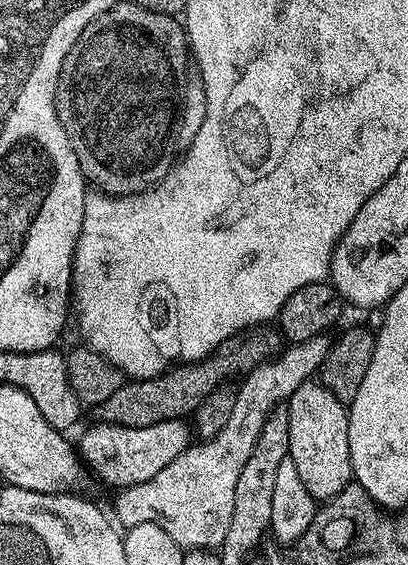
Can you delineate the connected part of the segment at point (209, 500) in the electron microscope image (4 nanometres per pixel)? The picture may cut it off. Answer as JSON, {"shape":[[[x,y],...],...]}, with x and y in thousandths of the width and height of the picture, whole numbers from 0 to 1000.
{"shape":[[[809,591],[757,596],[757,604],[713,607],[672,635],[632,642],[608,664],[593,665],[588,685],[576,692],[571,731],[522,777],[471,788],[414,816],[385,844],[365,844],[365,851],[338,855],[324,862],[304,862],[282,883],[282,912],[289,931],[319,936],[387,922],[424,950],[436,968],[451,972],[537,972],[561,943],[561,929],[571,922],[571,873],[581,873],[581,844],[591,844],[591,830],[600,830],[600,816],[610,816],[610,802],[620,802],[620,788],[630,788],[630,773],[664,726],[701,715],[716,696],[740,678],[755,676],[789,650],[816,605]]]}

